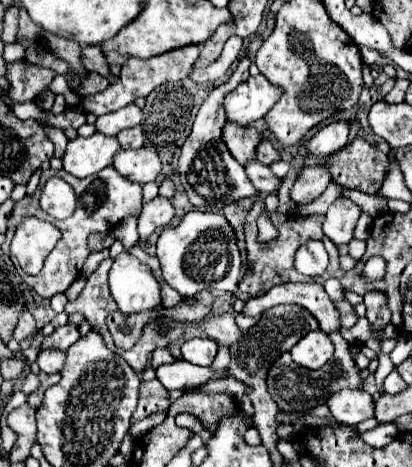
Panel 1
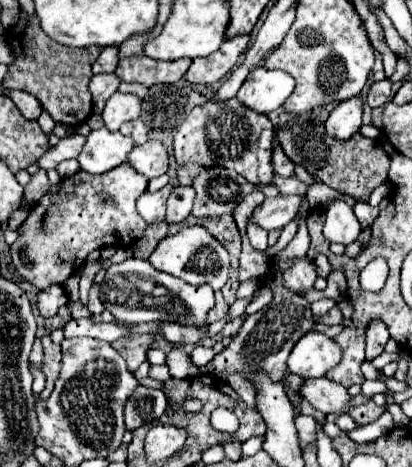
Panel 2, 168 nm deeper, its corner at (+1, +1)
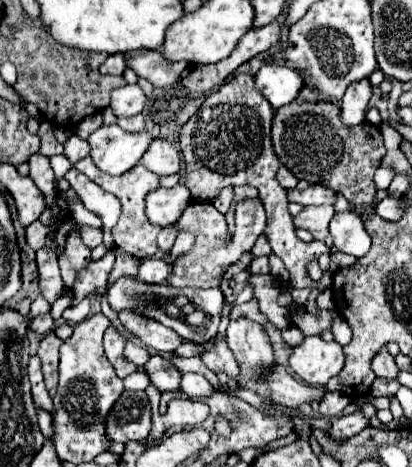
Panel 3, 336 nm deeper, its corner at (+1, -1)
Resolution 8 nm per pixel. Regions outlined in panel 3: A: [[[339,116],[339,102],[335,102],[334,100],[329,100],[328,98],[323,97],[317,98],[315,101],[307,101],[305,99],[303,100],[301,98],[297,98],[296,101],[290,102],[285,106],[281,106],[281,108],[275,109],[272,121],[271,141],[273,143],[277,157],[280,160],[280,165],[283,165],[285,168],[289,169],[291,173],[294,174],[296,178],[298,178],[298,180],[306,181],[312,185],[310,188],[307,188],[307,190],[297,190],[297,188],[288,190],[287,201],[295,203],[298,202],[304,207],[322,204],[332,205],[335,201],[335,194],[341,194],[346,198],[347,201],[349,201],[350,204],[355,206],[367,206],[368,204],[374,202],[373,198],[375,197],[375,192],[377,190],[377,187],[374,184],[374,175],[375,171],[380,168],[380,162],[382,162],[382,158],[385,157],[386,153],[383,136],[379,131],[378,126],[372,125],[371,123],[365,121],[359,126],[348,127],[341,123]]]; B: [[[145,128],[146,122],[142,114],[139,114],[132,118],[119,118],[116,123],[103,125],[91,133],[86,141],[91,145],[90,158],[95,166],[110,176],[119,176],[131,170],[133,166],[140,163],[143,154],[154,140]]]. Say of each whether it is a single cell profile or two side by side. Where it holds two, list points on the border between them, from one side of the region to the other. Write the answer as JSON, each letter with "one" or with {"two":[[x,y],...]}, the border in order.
{"A":{"two":[[312,185],[320,183],[336,193]]},"B":{"two":[[115,123],[123,130],[129,132],[144,131]]}}

